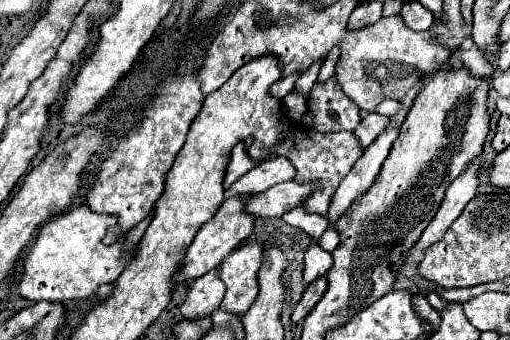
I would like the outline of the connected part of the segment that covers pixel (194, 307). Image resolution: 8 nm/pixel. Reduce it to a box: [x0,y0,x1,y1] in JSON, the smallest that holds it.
[180,270,224,320]

